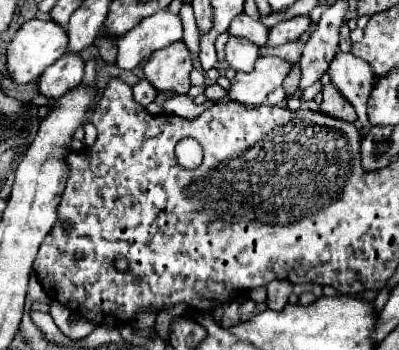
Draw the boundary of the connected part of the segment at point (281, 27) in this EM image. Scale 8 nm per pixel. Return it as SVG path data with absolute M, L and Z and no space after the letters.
M297 15L293 19L279 21L275 27L269 29L269 45L277 47L277 45L299 39L305 33L305 29L309 27L309 21L311 21L309 15Z

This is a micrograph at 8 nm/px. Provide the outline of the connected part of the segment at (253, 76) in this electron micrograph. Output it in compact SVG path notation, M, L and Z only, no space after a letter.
M259 57L251 73L237 73L229 87L229 99L247 107L261 105L291 71L291 63L279 57Z

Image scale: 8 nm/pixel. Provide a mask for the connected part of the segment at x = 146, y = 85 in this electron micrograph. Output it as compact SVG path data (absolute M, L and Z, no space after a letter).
M147 79L139 81L139 83L133 87L133 97L135 97L143 107L147 107L151 101L155 101L157 93L159 93L159 91L157 91Z

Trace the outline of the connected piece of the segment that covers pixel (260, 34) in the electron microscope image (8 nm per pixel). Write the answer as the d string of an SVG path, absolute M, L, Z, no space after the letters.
M241 13L233 19L229 33L235 37L245 37L259 47L263 47L267 43L267 27L263 27L263 23L259 19L249 17L247 13Z

